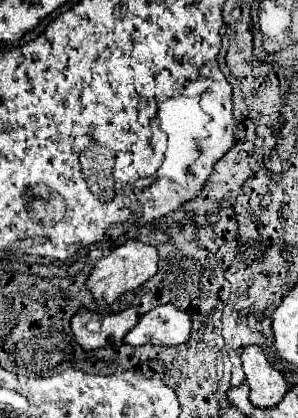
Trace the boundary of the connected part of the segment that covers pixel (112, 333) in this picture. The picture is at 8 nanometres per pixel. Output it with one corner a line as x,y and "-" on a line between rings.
80,308
72,316
70,326
72,326
72,332
76,336
76,342
84,350
96,350
96,348
120,346
122,338
126,336
126,332
130,332
130,328
134,328
138,318
140,316
134,308
126,308
122,312
104,316
102,322
98,320
98,324
96,324
94,312

